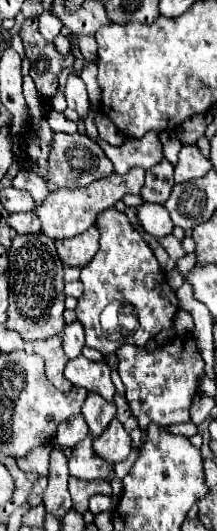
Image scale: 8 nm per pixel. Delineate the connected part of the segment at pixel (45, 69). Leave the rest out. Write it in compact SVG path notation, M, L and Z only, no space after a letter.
M26 18L20 30L20 38L26 46L26 56L30 60L30 76L42 94L42 98L50 98L58 90L58 74L74 64L72 54L60 54L52 42L48 42L38 32L38 18Z

